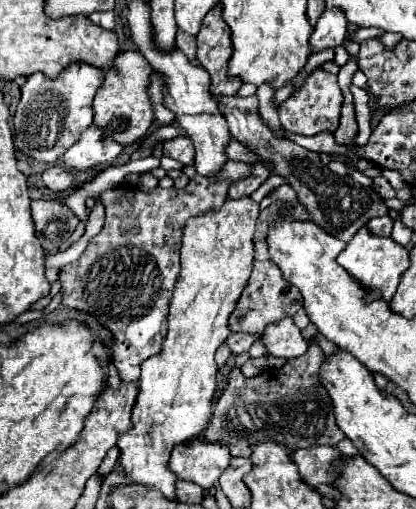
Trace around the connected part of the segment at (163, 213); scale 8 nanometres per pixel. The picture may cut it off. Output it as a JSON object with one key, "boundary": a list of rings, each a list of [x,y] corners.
{"boundary":[[[229,160],[217,182],[197,174],[183,190],[155,188],[145,194],[137,188],[117,186],[101,194],[105,226],[89,240],[87,250],[77,262],[61,268],[61,304],[99,314],[99,322],[113,332],[115,346],[111,348],[111,356],[123,384],[135,384],[141,362],[159,354],[165,342],[169,300],[181,272],[179,250],[185,222],[193,216],[221,208],[229,186],[249,178],[251,172],[253,164]]]}

